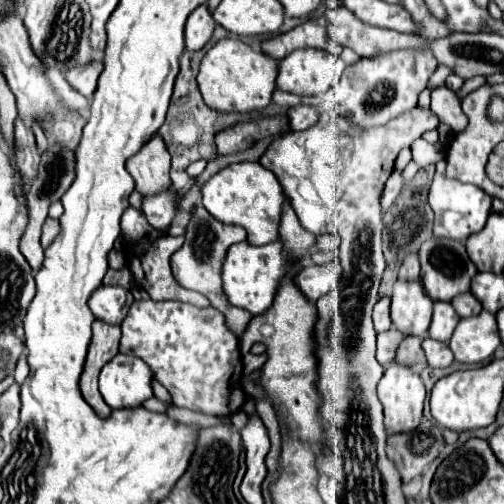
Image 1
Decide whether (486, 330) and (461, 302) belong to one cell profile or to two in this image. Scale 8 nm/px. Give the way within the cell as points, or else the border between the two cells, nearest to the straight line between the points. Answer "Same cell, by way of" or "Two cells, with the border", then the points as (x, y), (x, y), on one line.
Two cells, with the border (461, 319), (469, 318), (470, 316), (475, 316), (476, 314), (479, 314), (483, 309)

